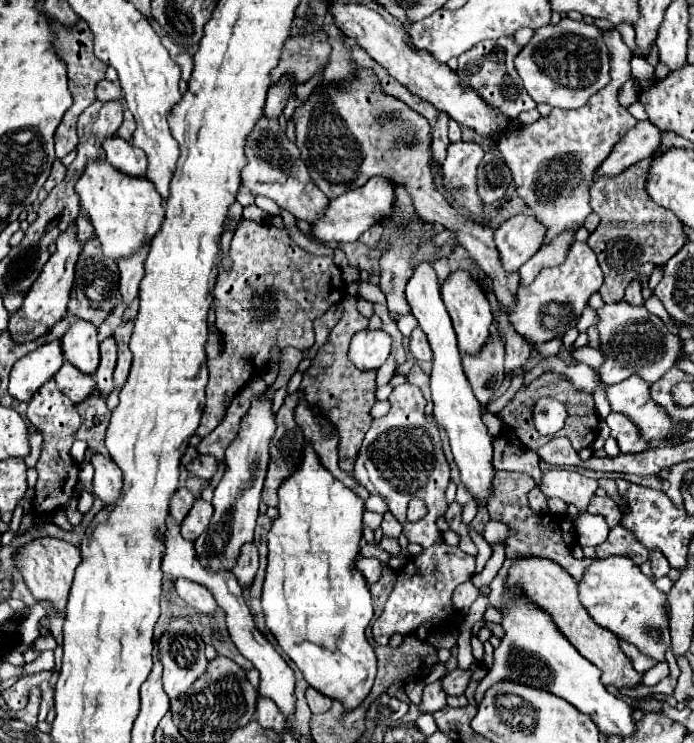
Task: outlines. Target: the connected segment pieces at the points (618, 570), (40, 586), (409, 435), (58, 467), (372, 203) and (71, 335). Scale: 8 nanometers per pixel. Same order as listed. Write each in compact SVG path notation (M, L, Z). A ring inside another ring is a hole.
M606 557L590 563L578 581L578 599L588 615L604 629L612 631L620 639L640 647L656 661L664 661L664 651L670 645L670 631L666 625L666 593L658 591L640 567L628 557Z
M52 537L36 539L34 543L28 543L20 549L20 553L16 557L16 565L22 573L28 589L32 591L32 595L38 601L50 601L58 613L66 613L66 599L68 599L68 593L72 587L74 571L80 565L78 547L74 547L68 541L60 541L60 539L52 539Z
M404 383L392 389L388 401L388 415L374 419L362 441L360 455L354 463L354 479L372 495L378 493L388 503L390 513L402 523L404 535L410 543L430 547L434 541L442 539L436 519L444 515L448 507L444 501L444 491L450 481L450 467L442 451L438 427L428 423L424 417L424 407L428 401L424 399L422 391L412 383ZM414 497L426 501L428 513L420 521L410 523L406 519L406 509Z
M50 379L44 383L36 395L32 395L26 411L28 421L38 429L38 433L44 437L42 453L36 463L38 481L36 481L36 495L34 495L34 513L38 515L50 515L58 509L62 509L68 499L74 493L74 487L78 483L78 463L70 455L70 447L74 443L74 435L80 429L80 415L76 411L76 405L56 387L56 381Z
M372 177L364 187L346 191L338 199L330 201L324 209L322 217L312 223L310 237L316 243L330 243L330 241L356 241L366 229L380 223L386 215L390 215L394 203L394 185L384 177Z
M78 319L66 329L66 333L60 341L64 359L88 375L92 375L96 371L98 359L100 359L96 335L98 335L98 331L92 323Z

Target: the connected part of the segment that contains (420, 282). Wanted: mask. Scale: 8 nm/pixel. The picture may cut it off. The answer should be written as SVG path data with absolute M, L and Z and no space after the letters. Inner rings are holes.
M422 261L416 265L414 275L410 277L406 285L406 301L412 309L412 315L418 319L418 325L428 337L428 343L432 347L434 359L432 359L432 401L434 401L434 417L442 427L446 429L450 437L450 447L454 453L454 461L460 469L462 483L468 487L472 497L476 501L488 501L492 495L492 479L494 479L494 467L492 467L492 437L488 435L486 425L480 417L480 403L472 393L472 387L462 371L460 363L460 351L456 333L450 321L450 315L444 307L438 277L428 261Z

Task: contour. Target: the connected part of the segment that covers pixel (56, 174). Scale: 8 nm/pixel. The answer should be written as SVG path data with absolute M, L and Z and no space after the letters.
M56 161L56 163L52 165L50 177L48 177L46 183L44 183L44 189L46 189L46 191L52 191L52 187L58 185L58 183L64 179L64 175L66 175L66 167L64 167L60 161Z

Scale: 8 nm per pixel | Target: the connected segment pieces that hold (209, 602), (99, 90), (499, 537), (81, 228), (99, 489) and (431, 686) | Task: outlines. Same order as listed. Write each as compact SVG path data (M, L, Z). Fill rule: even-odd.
M176 579L174 581L174 587L176 587L176 593L190 605L190 607L196 607L198 611L202 613L212 613L216 609L216 601L212 597L212 593L198 585L198 583L192 583L188 579Z
M102 79L96 87L96 99L98 101L114 101L114 99L120 99L122 97L122 87L118 81L108 81L108 79Z
M488 521L482 529L482 537L488 541L488 543L498 543L498 541L506 541L508 537L508 527L500 521Z
M80 211L78 219L76 219L76 231L78 231L78 239L80 239L80 243L88 241L88 239L94 235L94 227L92 227L88 215L84 215L84 211Z
M94 455L90 459L94 465L94 479L92 479L92 493L104 503L114 503L120 497L120 485L122 485L122 475L120 467L112 463L112 459L104 455Z
M440 681L428 683L424 687L424 695L422 695L422 703L418 705L420 713L436 713L440 709L446 707L446 693L440 687Z

